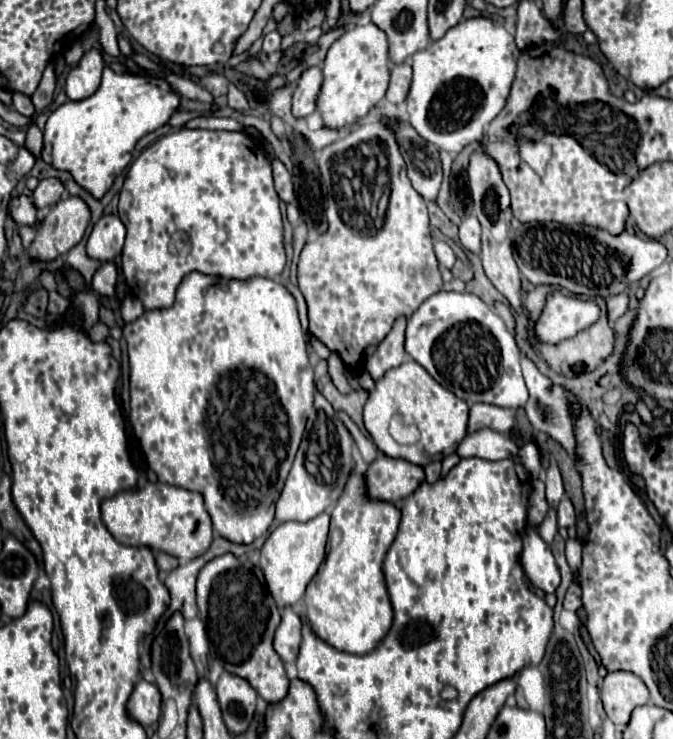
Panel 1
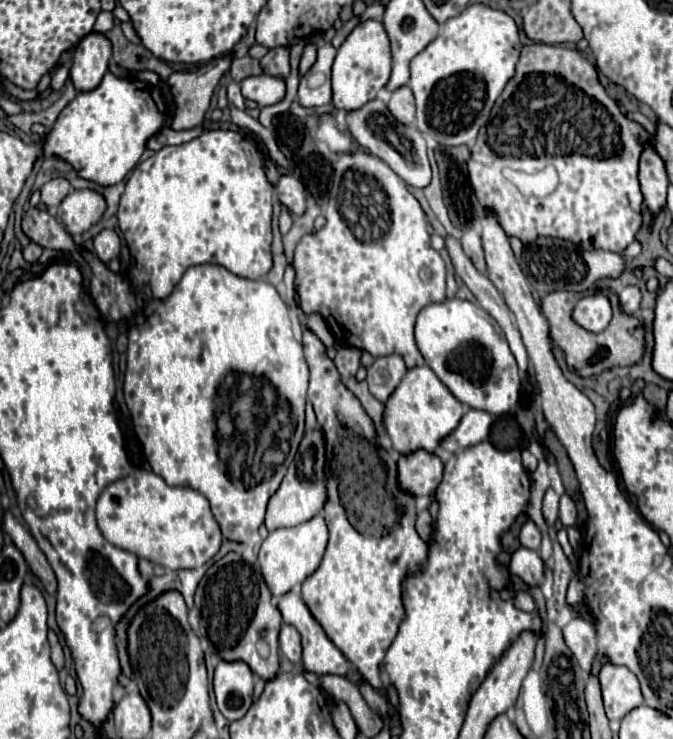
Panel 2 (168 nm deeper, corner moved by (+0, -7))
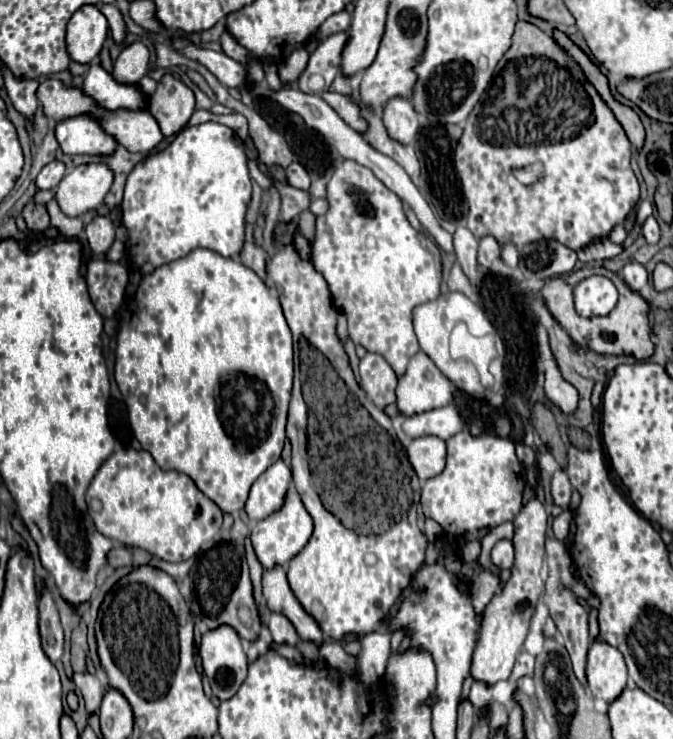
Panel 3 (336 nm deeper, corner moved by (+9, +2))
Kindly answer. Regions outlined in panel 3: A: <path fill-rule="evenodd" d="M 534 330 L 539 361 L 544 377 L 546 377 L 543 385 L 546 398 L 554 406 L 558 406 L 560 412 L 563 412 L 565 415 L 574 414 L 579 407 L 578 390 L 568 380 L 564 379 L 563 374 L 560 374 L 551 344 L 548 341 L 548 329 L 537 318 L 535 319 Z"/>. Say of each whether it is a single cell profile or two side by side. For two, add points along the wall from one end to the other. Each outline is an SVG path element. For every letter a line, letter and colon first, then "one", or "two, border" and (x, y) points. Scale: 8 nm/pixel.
A: one

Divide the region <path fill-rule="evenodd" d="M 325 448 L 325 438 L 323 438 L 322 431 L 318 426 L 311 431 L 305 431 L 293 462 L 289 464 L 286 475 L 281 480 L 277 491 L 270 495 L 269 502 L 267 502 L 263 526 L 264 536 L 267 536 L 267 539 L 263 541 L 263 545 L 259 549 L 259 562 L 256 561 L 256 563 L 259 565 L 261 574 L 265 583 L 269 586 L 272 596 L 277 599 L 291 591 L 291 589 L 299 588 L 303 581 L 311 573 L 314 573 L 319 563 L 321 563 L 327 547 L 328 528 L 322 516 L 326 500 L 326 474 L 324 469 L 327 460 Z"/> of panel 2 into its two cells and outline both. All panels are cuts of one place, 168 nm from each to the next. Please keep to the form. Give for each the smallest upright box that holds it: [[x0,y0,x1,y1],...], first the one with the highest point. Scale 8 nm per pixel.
[[263,426,326,533],[256,514,327,599]]

